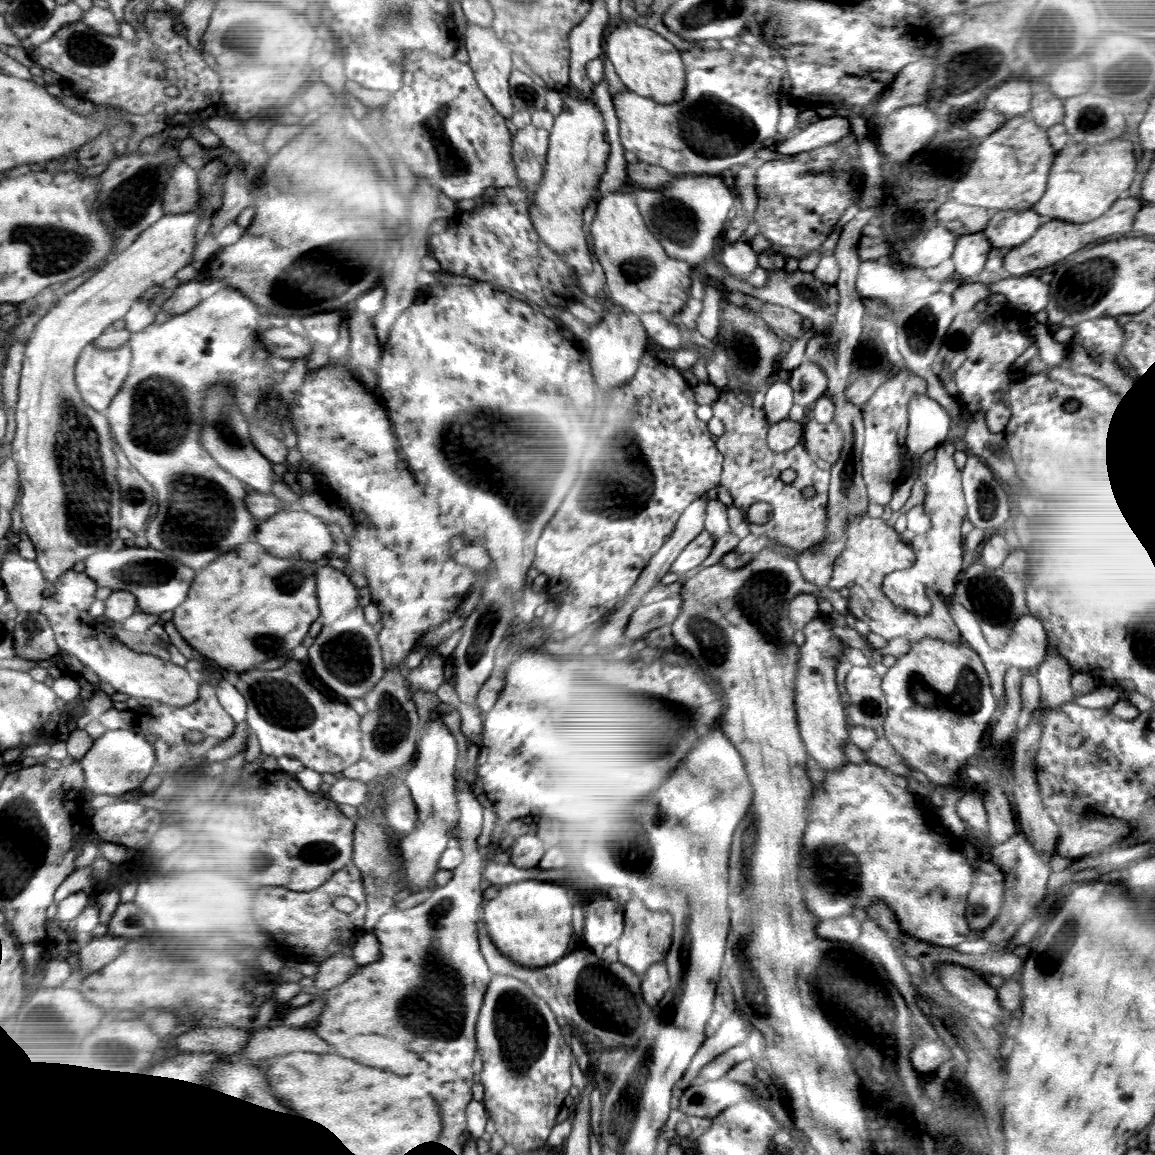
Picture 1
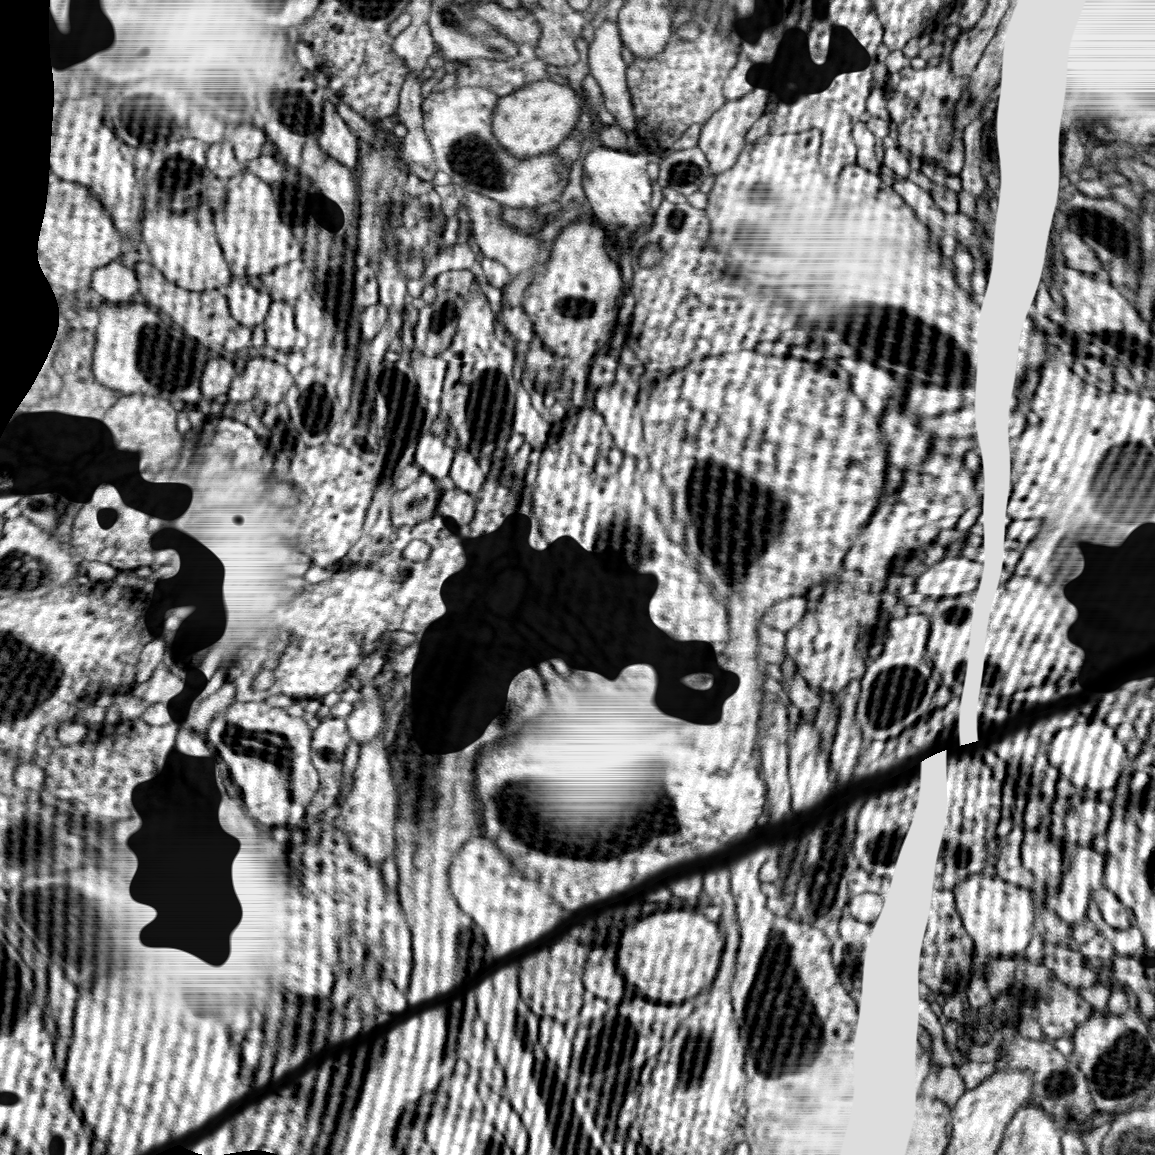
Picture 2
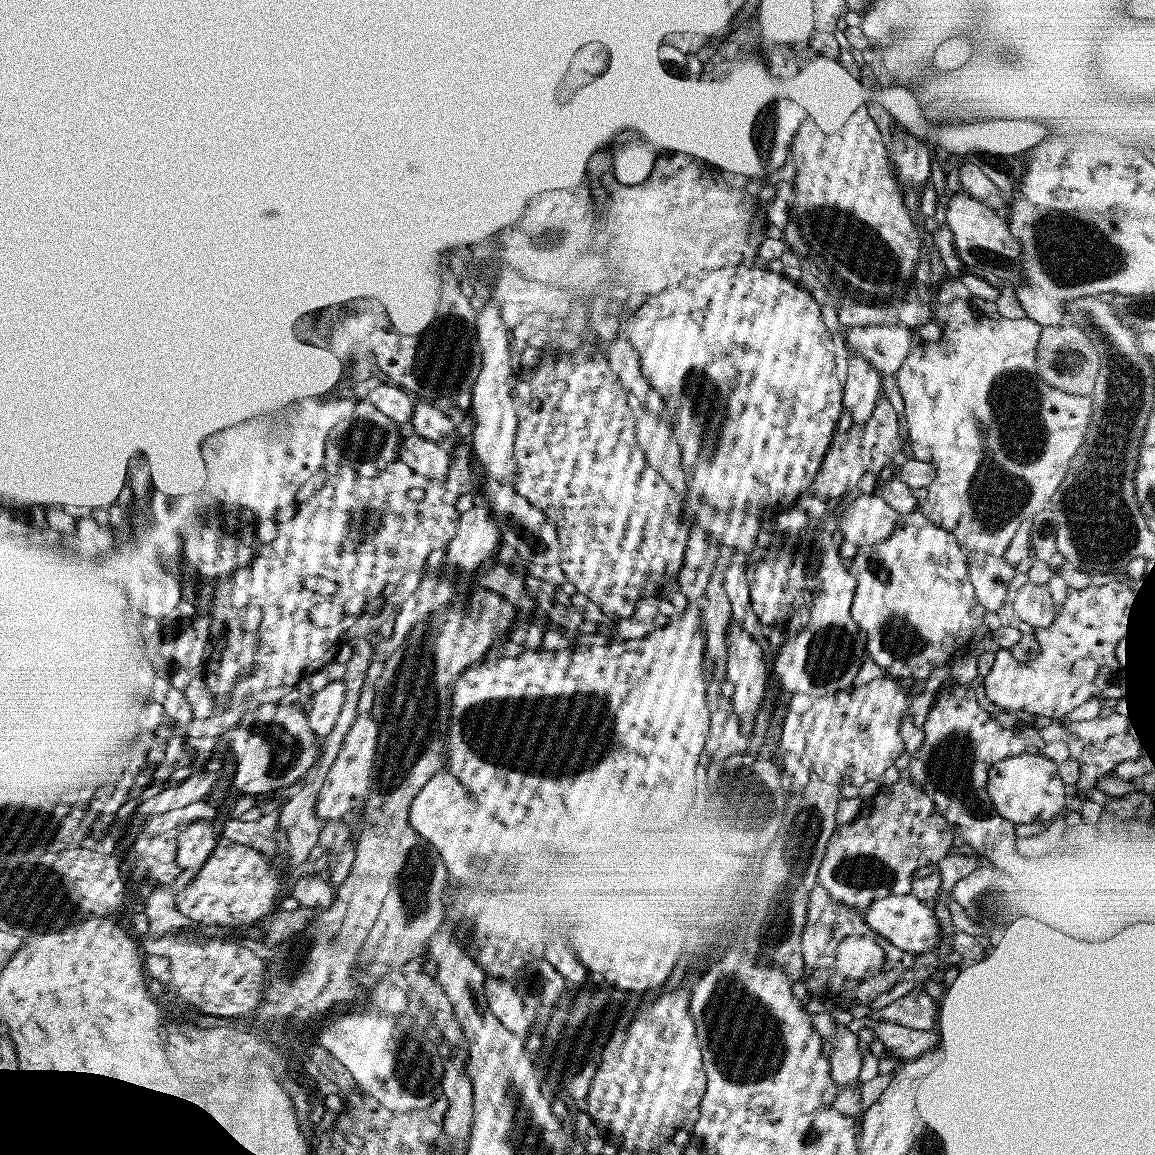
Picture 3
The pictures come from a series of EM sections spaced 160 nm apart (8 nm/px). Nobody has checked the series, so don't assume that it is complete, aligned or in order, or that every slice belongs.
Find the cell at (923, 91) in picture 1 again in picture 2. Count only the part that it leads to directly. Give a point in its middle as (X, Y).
(337, 140)

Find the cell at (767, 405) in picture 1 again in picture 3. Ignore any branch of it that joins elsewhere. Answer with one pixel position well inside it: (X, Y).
(429, 423)

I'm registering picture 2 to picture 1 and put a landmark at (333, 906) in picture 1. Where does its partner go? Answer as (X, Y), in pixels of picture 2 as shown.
(867, 919)

